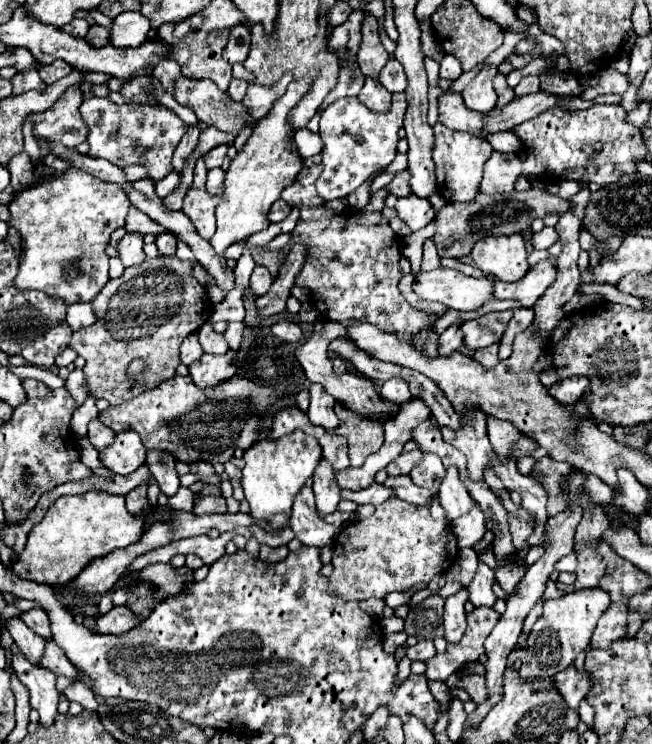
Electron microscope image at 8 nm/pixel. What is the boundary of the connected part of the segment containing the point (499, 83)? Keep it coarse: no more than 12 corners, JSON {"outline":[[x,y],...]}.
{"outline":[[502,74],[494,78],[498,94],[496,108],[514,100],[512,88]]}

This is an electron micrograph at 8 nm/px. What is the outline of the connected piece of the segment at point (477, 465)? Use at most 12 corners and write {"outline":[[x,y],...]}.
{"outline":[[486,416],[454,432],[440,426],[448,444],[468,458],[468,478],[484,480],[492,470]]}

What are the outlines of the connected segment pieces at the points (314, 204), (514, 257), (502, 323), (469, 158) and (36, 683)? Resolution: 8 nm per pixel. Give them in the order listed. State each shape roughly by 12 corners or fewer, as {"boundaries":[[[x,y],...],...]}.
{"boundaries":[[[304,168],[282,198],[310,246],[296,284],[318,312],[410,340],[436,316],[398,290],[400,239],[366,208],[334,214]],[[522,234],[488,236],[474,264],[496,280],[528,272]],[[512,310],[490,312],[460,326],[464,348],[500,342]],[[434,126],[438,192],[470,202],[492,154],[484,138]],[[12,656],[12,668],[30,690],[30,706],[50,728],[58,714],[56,676]]]}

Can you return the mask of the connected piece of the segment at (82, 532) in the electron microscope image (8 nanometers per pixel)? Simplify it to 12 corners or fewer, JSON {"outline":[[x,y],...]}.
{"outline":[[60,496],[12,570],[60,586],[146,522],[124,496]]}

